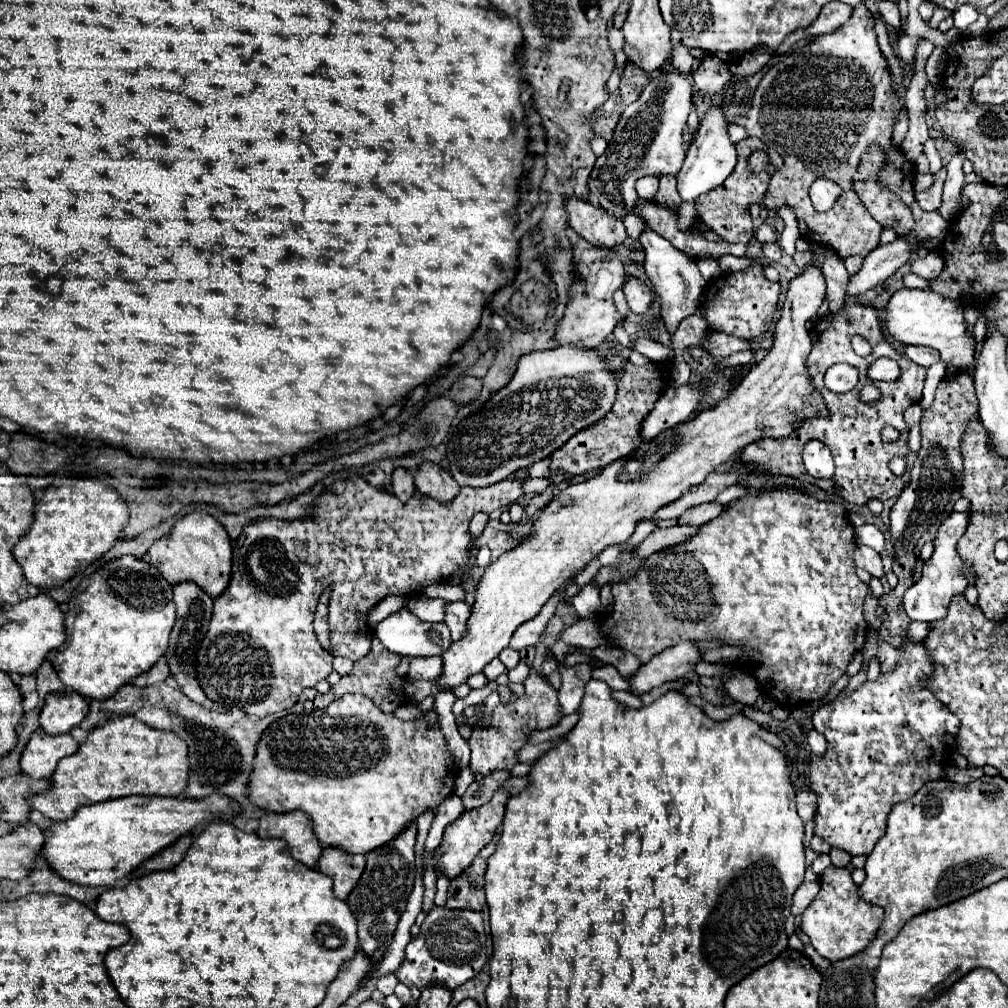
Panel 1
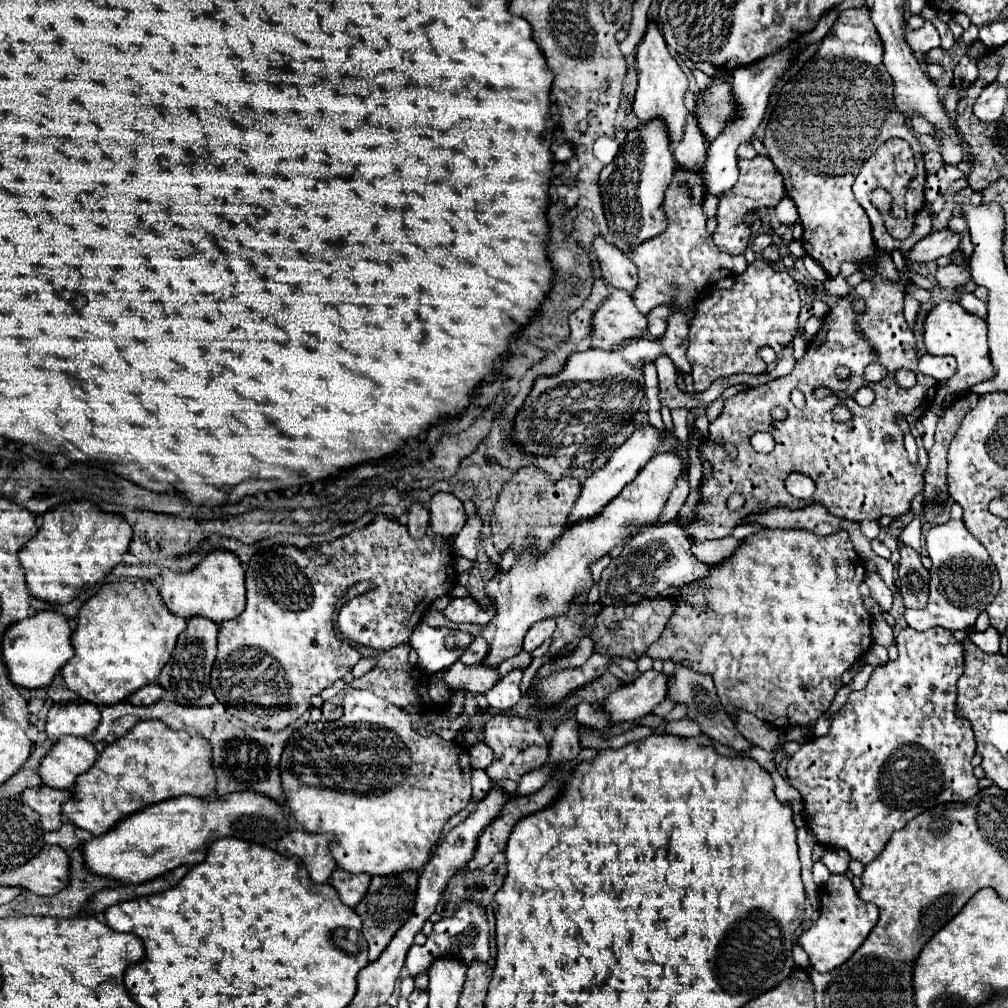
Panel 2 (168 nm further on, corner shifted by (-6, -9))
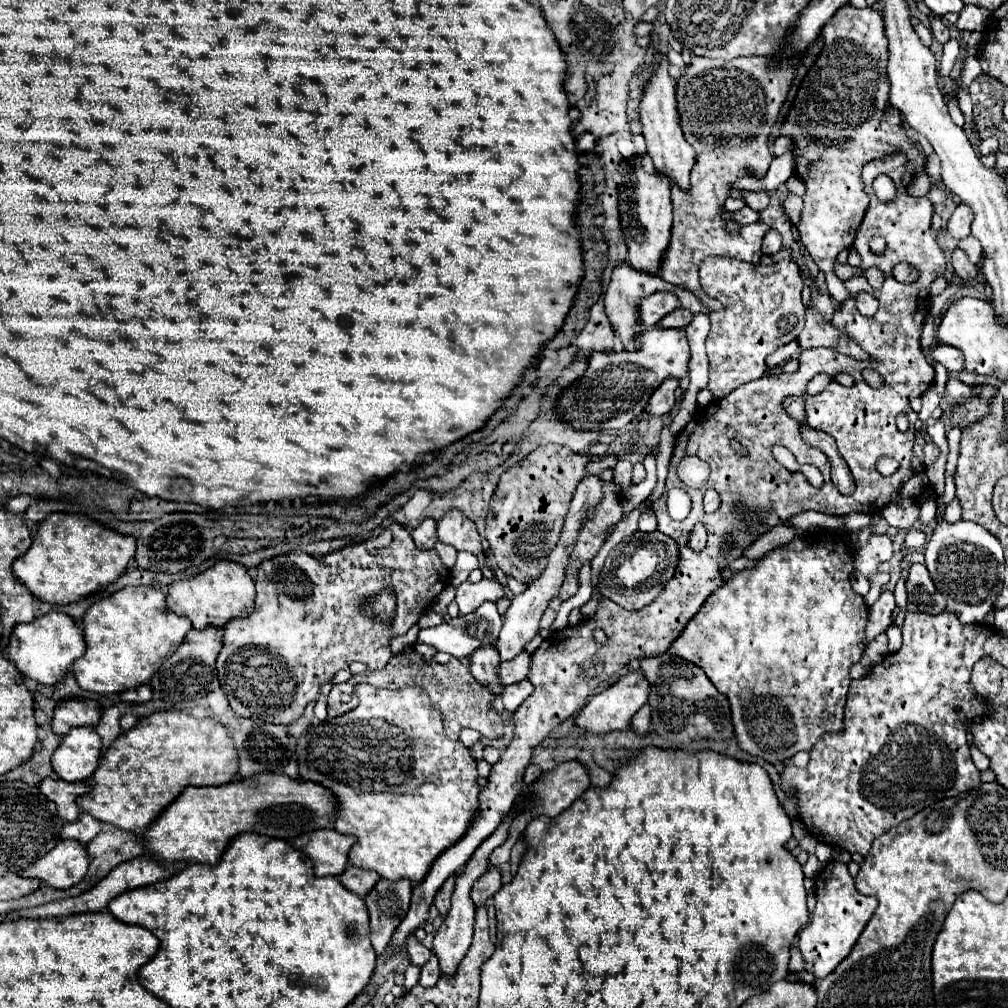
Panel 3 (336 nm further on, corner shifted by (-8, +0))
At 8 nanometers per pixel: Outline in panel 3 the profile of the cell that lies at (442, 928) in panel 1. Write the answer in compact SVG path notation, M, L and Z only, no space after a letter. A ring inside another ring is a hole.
M491 868L487 870L471 888L471 900L475 904L475 908L479 908L481 904L487 902L489 896L493 896L497 890L501 888L501 880L499 880L499 868Z

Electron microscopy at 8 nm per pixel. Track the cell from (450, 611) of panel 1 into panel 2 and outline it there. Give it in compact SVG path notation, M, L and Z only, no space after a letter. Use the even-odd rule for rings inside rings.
M475 637L459 661L465 665L479 665L483 657L487 657L487 641L483 641L483 637Z

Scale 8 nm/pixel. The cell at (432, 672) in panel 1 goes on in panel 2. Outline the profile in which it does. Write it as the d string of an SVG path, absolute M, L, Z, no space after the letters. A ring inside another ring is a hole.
M457 661L445 675L445 683L449 689L467 689L471 693L487 693L487 689L495 687L499 679L501 675L497 667L491 665L467 667L461 661Z

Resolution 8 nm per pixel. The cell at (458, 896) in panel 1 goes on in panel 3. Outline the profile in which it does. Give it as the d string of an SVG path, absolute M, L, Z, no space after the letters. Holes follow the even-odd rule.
M451 874L435 896L435 906L443 916L449 912L449 906L451 906L451 894L453 894L453 888L455 888L455 878L457 878L457 874L455 876Z

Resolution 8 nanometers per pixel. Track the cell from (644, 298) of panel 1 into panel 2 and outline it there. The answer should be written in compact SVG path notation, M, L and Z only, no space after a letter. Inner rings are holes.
M659 305L653 311L649 311L647 319L649 319L649 333L651 337L663 337L665 329L667 329L667 317L669 317L669 307L667 305Z

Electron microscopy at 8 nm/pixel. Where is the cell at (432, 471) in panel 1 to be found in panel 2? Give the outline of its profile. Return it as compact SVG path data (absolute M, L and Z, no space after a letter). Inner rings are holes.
M437 493L431 499L431 529L441 537L457 537L467 521L463 503L449 493Z

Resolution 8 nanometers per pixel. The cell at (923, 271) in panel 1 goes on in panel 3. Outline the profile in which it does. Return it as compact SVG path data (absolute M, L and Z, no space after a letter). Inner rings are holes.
M957 248L957 250L953 252L953 256L951 256L951 264L953 264L955 274L957 274L961 280L971 282L971 280L975 280L975 276L979 274L979 268L969 262L965 250L959 250L959 248Z

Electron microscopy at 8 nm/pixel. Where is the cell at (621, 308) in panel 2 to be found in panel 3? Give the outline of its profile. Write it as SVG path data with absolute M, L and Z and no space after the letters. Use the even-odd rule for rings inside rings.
M655 292L651 296L641 298L637 310L639 310L639 324L643 328L651 328L657 324L657 320L661 320L661 316L669 314L673 308L679 308L679 300L677 296L673 296L671 292Z

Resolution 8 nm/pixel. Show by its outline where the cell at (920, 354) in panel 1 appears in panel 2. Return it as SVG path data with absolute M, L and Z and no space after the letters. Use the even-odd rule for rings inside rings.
M929 353L919 357L919 367L917 367L919 373L931 375L937 381L951 379L955 375L955 369L957 369L957 363L955 363L953 357L935 357L935 355L929 355Z

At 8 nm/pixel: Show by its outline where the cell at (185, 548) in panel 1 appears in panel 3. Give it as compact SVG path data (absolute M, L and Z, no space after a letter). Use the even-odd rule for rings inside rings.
M221 560L215 566L207 568L193 578L175 580L167 590L167 606L179 616L187 616L193 622L193 628L205 626L223 626L227 620L237 616L247 616L253 610L255 600L255 584L249 576L249 570L239 562Z

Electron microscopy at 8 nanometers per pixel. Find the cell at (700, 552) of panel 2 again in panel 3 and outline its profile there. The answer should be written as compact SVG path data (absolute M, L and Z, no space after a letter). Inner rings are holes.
M789 526L771 528L771 530L767 530L765 534L757 536L757 540L743 550L743 556L749 558L749 560L757 560L757 558L761 558L765 552L769 552L769 550L773 550L773 548L777 548L777 546L789 542L789 540L793 540L793 536L797 536L797 534L801 536L801 534L805 534L805 532L803 532L803 530L797 530L797 528L789 528Z

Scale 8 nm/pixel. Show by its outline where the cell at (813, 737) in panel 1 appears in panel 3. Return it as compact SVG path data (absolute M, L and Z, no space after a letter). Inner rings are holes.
M883 590L879 600L869 606L869 624L867 624L867 632L865 632L865 646L879 634L879 632L885 632L893 620L891 620L891 614L895 610L895 598L893 598L893 592L891 590Z

